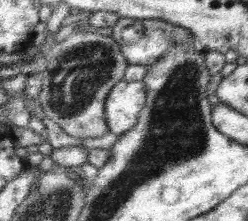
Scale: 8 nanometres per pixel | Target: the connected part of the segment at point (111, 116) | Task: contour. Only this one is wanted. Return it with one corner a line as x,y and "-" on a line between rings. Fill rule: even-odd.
122,81
110,94
107,117
111,131
118,136
137,127
141,113
149,101
149,87
145,81

